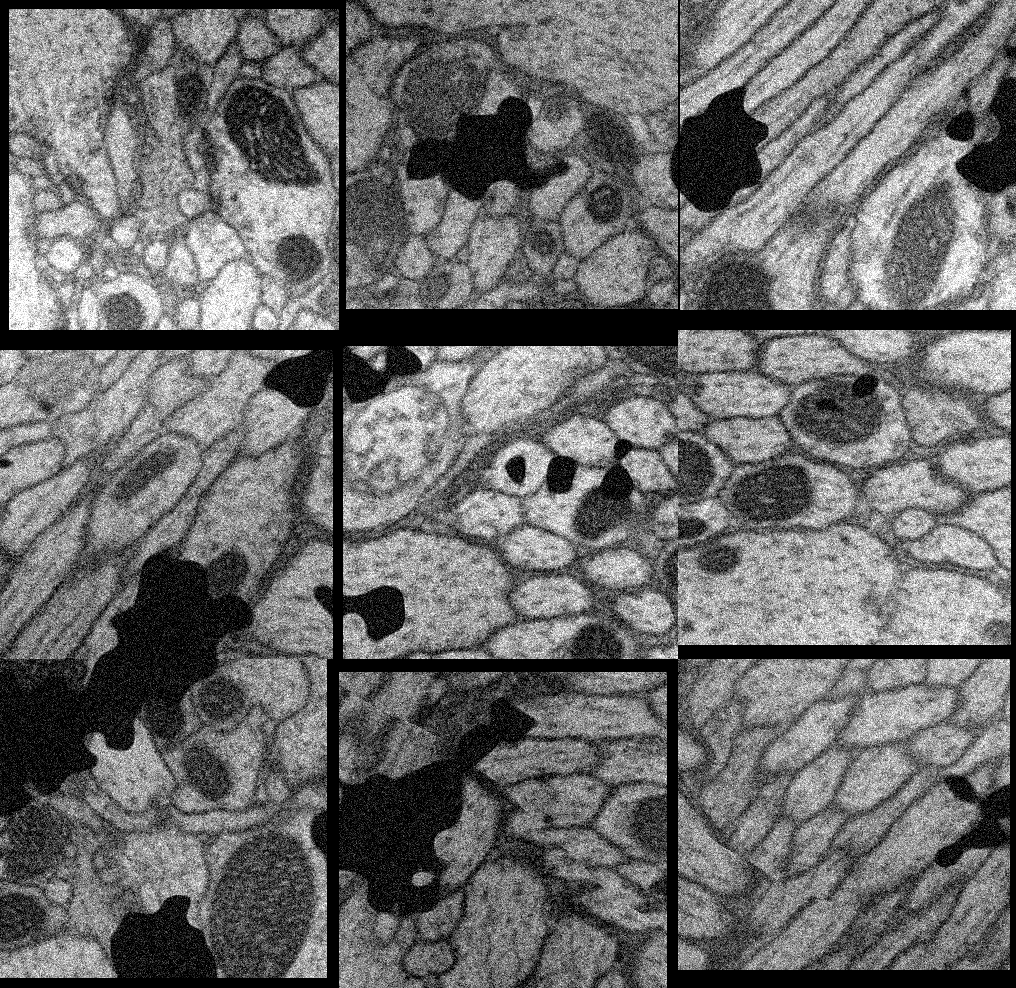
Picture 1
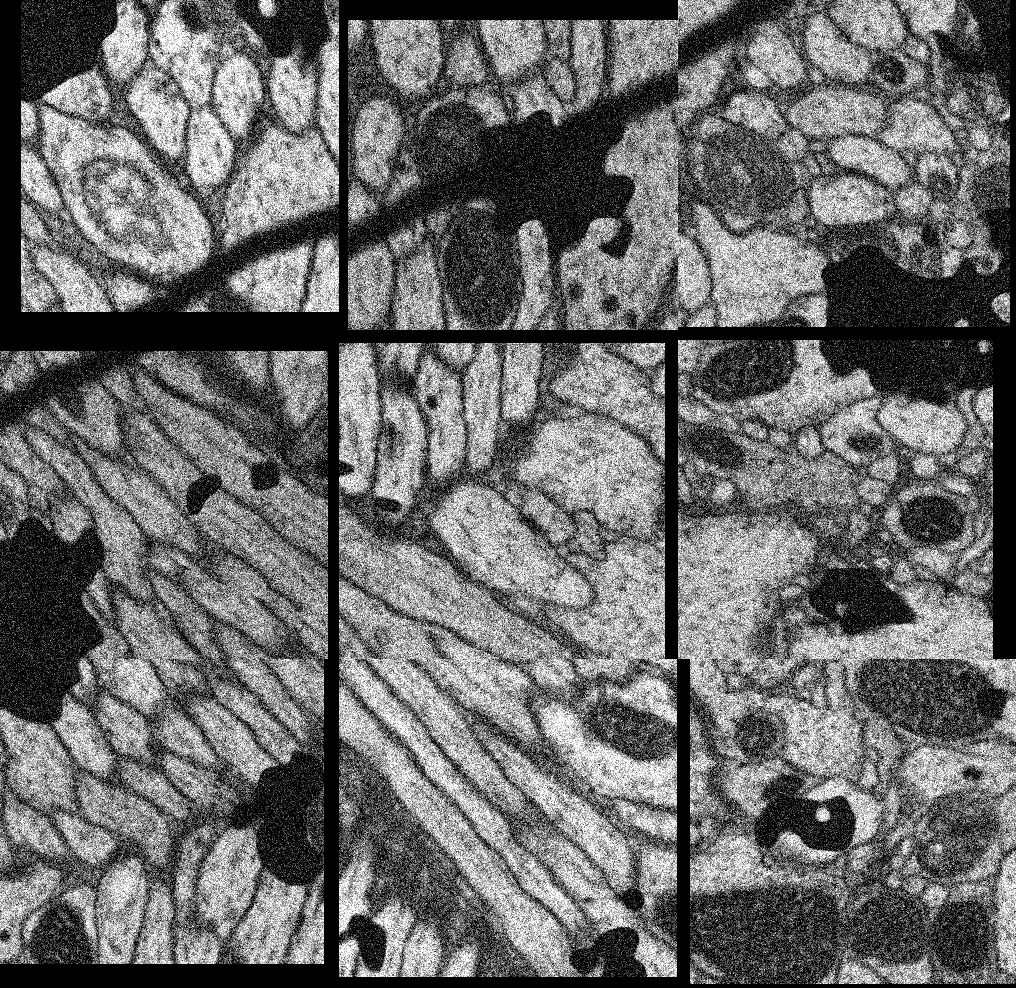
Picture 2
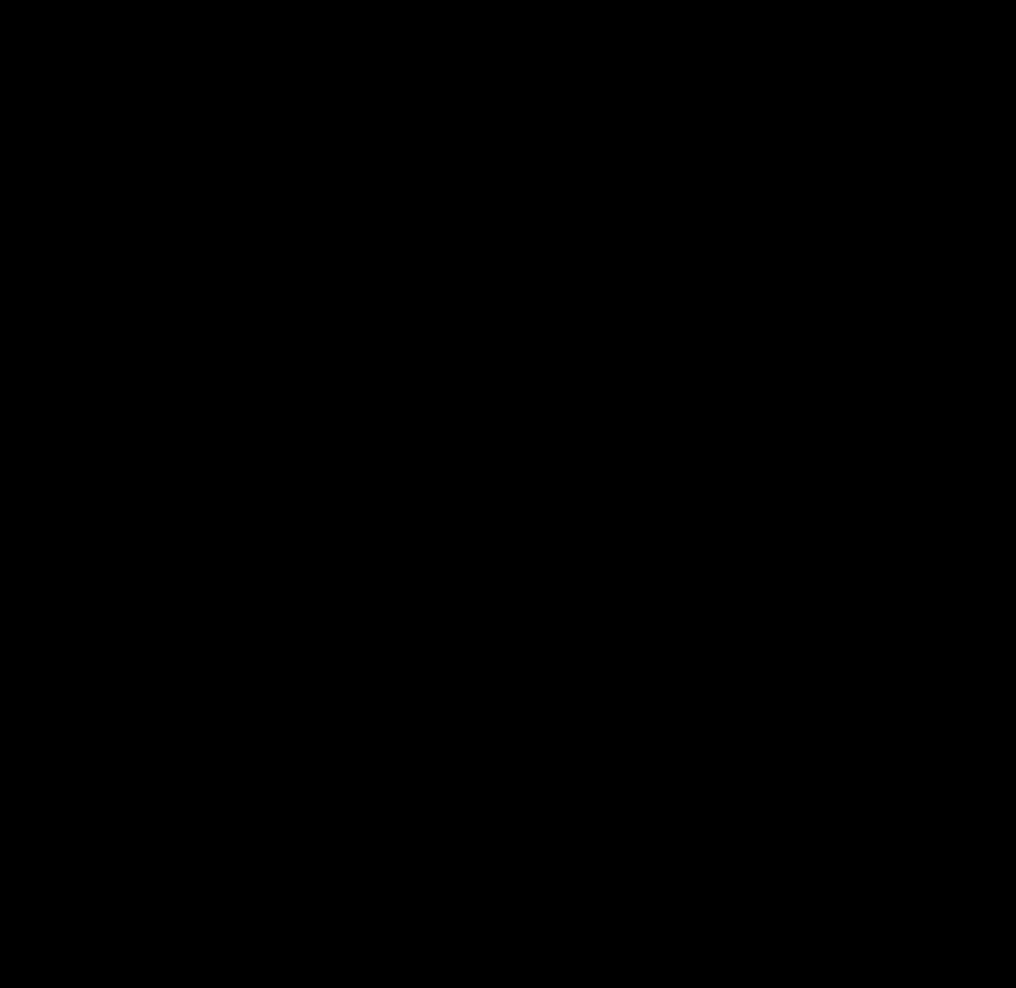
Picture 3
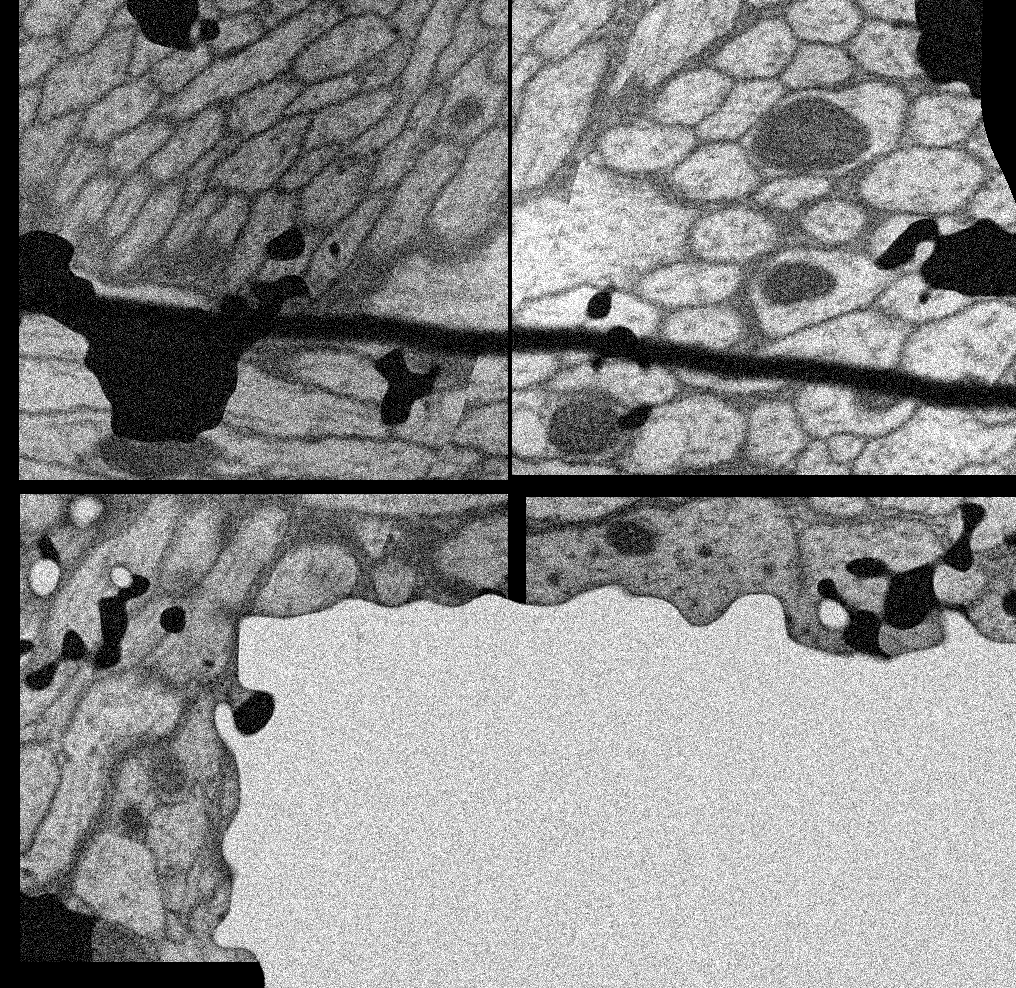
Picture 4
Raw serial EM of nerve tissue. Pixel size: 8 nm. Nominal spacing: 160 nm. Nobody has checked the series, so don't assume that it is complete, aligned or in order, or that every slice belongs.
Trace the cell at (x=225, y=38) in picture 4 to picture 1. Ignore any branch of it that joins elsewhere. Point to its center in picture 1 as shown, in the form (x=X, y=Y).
(x=950, y=663)

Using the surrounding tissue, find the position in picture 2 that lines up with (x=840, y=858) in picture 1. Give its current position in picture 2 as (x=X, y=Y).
(x=231, y=741)

